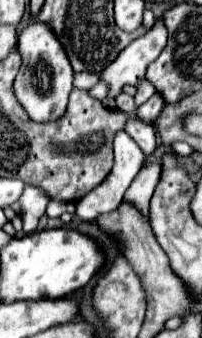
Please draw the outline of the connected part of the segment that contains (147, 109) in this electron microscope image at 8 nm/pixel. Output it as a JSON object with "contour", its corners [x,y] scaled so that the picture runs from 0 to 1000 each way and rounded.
{"contour":[[[757,281],[738,299],[718,299],[688,322],[678,322],[678,340],[688,340],[688,352],[708,358],[708,364],[738,364],[738,370],[757,370],[757,358],[767,358],[767,346],[797,334],[797,322],[807,322],[807,287],[797,281]]]}

